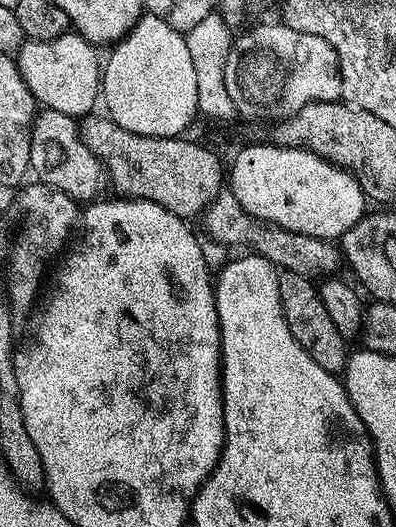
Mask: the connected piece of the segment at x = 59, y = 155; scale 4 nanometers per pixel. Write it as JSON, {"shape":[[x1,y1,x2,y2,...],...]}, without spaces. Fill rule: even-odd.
{"shape":[[45,108,34,116,30,129,30,169,33,177,46,186,56,188,79,204,89,204,99,197,104,186,102,161,84,144,80,126,64,112]]}

